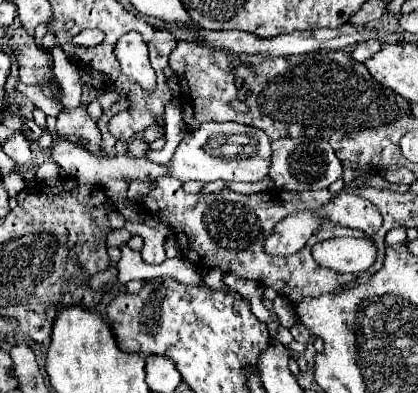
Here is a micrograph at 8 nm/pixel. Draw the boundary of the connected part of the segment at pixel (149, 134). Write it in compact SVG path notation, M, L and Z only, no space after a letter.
M158 122L158 124L154 124L154 126L148 126L144 132L140 132L140 134L136 134L136 136L132 136L130 140L126 140L128 144L132 142L132 140L136 140L136 138L140 138L140 140L144 140L146 144L150 144L150 142L154 142L156 138L162 138L164 136L164 132L162 132L162 124Z

